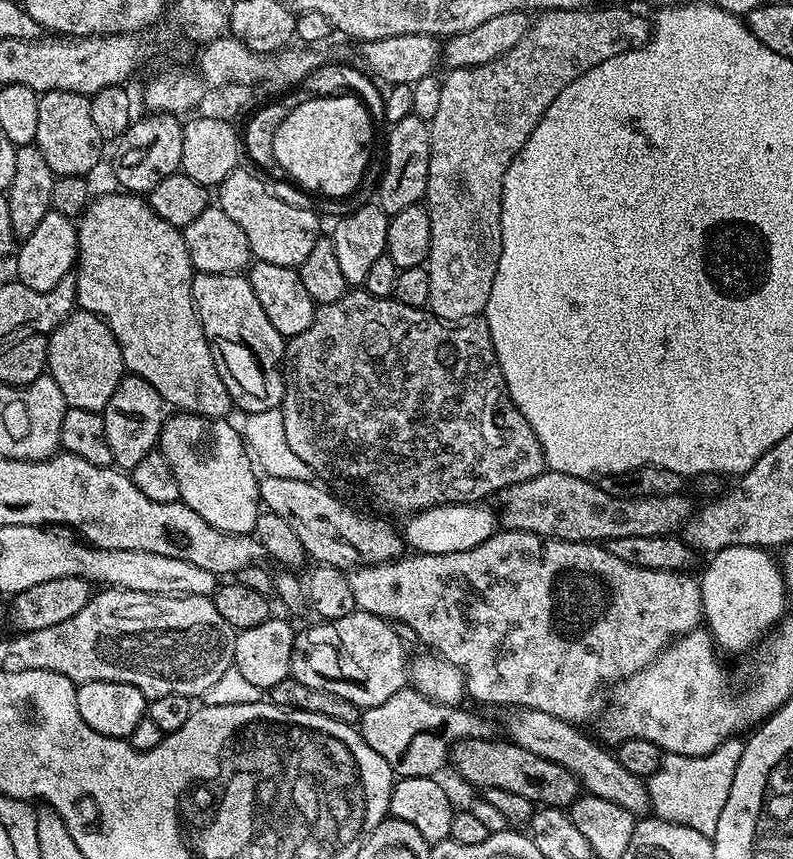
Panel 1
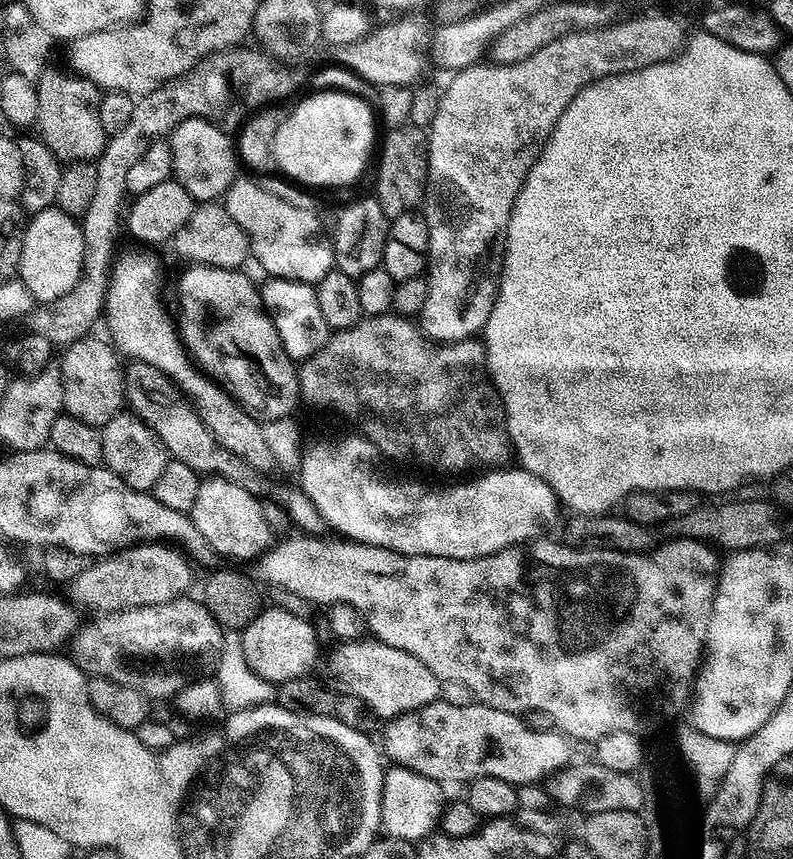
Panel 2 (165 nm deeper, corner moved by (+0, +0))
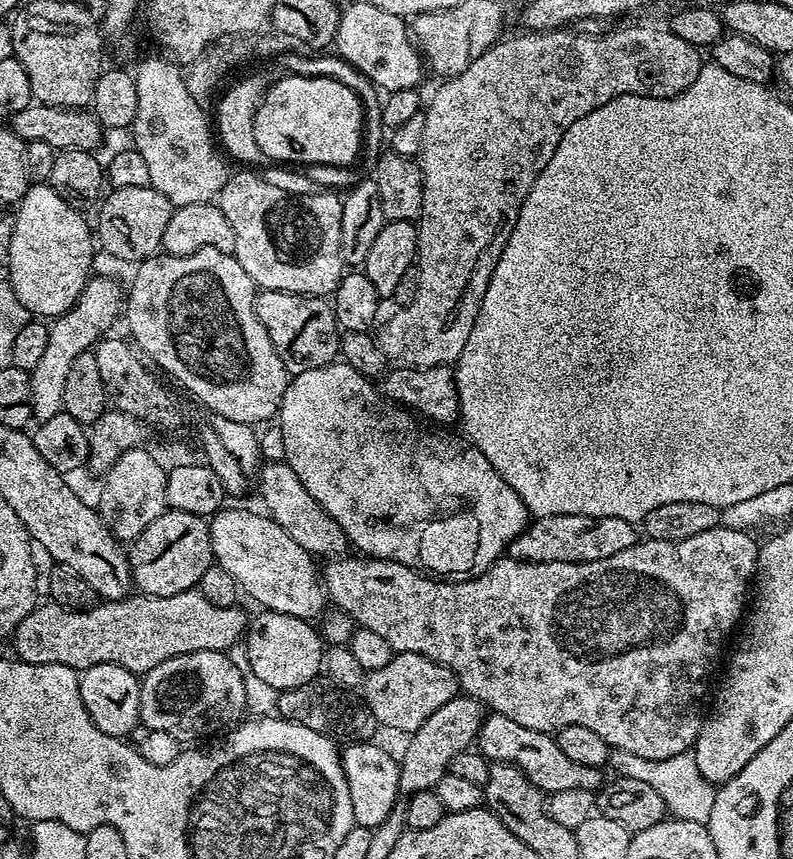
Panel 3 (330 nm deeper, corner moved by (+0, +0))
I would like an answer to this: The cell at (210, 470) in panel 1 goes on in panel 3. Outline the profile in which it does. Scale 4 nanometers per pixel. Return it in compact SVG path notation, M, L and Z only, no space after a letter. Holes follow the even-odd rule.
M225 506L211 517L208 529L215 563L220 564L222 570L227 570L238 582L241 593L245 597L249 596L254 603L261 604L261 609L290 614L309 622L315 621L325 611L326 593L317 561L309 552L302 550L302 546L298 546L298 542L294 542L294 538L290 538L290 534L286 534L286 530L282 530L282 526L278 526L271 516L260 510L251 512L248 508Z

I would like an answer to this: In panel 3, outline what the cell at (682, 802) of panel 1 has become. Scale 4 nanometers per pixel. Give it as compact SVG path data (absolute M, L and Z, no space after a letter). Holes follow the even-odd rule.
M611 748L606 756L607 765L611 766L616 776L636 778L647 782L661 795L665 809L675 818L682 821L707 824L710 818L711 807L716 797L715 785L698 770L695 755L687 752L674 755L668 759L644 759L623 748Z

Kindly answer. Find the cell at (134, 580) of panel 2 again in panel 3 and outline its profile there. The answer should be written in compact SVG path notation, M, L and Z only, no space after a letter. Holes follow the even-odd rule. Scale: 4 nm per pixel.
M165 510L127 549L128 565L137 593L158 598L170 598L170 594L193 591L199 585L202 574L214 562L209 521L198 514L186 514Z

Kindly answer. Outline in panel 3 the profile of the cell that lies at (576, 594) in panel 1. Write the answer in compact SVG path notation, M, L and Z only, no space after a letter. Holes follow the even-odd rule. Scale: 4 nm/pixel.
M719 527L706 530L706 534L694 534L694 538L686 538L682 542L662 542L644 538L629 549L611 555L610 558L581 564L526 562L501 558L495 560L482 574L467 578L433 578L417 569L402 566L398 562L357 558L348 554L343 558L329 559L325 563L328 564L325 568L323 565L322 583L327 599L335 607L356 619L359 627L374 630L374 634L386 638L393 653L422 654L446 666L456 675L456 681L460 683L460 692L479 701L485 709L511 718L513 722L518 722L518 726L527 726L529 730L549 734L561 732L566 726L586 726L586 730L594 730L594 734L598 734L609 749L621 747L623 750L638 754L641 758L660 760L687 753L695 745L700 727L704 725L706 715L704 695L708 692L708 679L711 678L712 671L720 660L724 639L732 631L733 633L737 631L745 615L750 585L756 575L758 544L750 537L752 536L747 531Z

